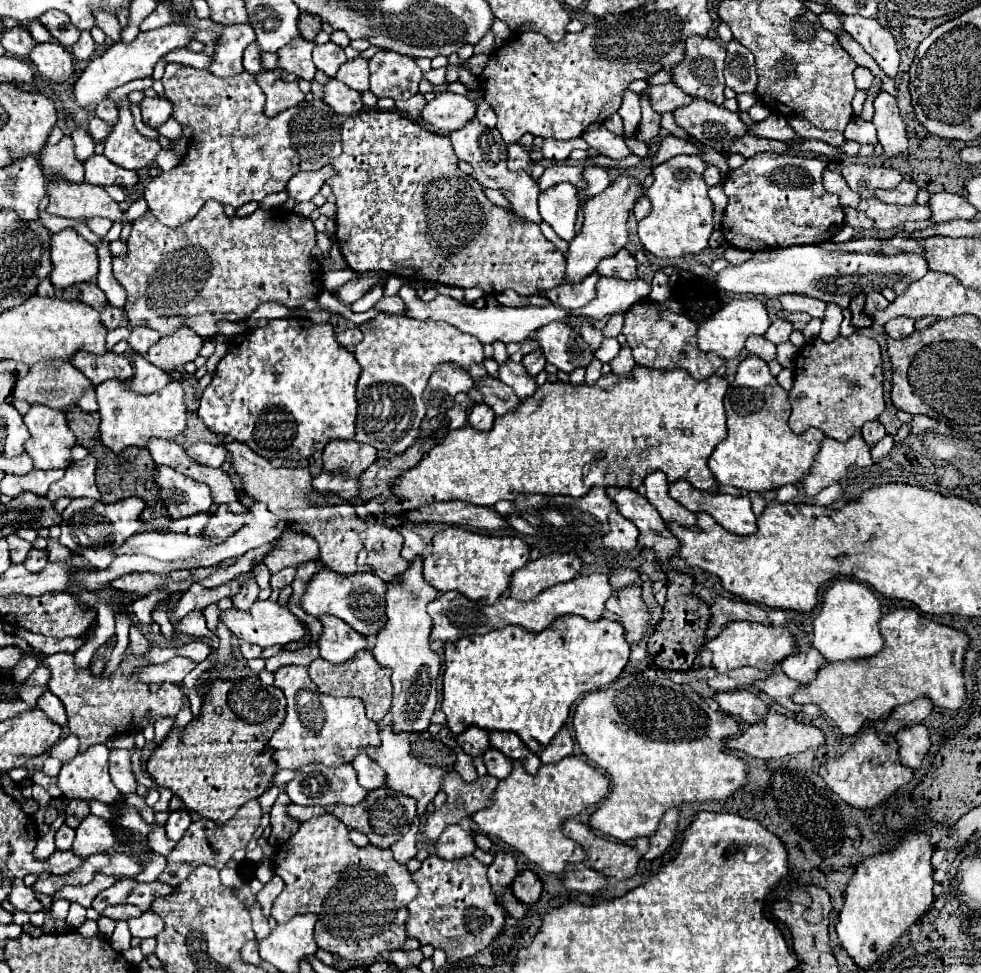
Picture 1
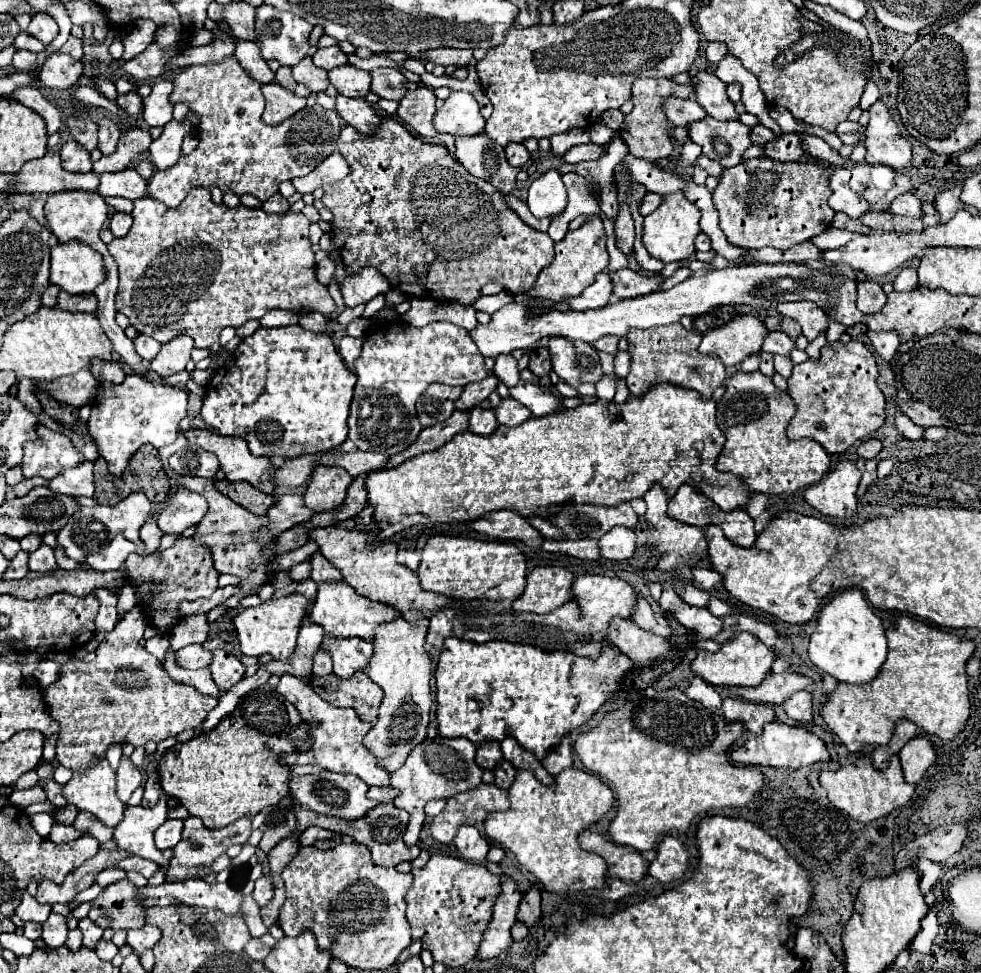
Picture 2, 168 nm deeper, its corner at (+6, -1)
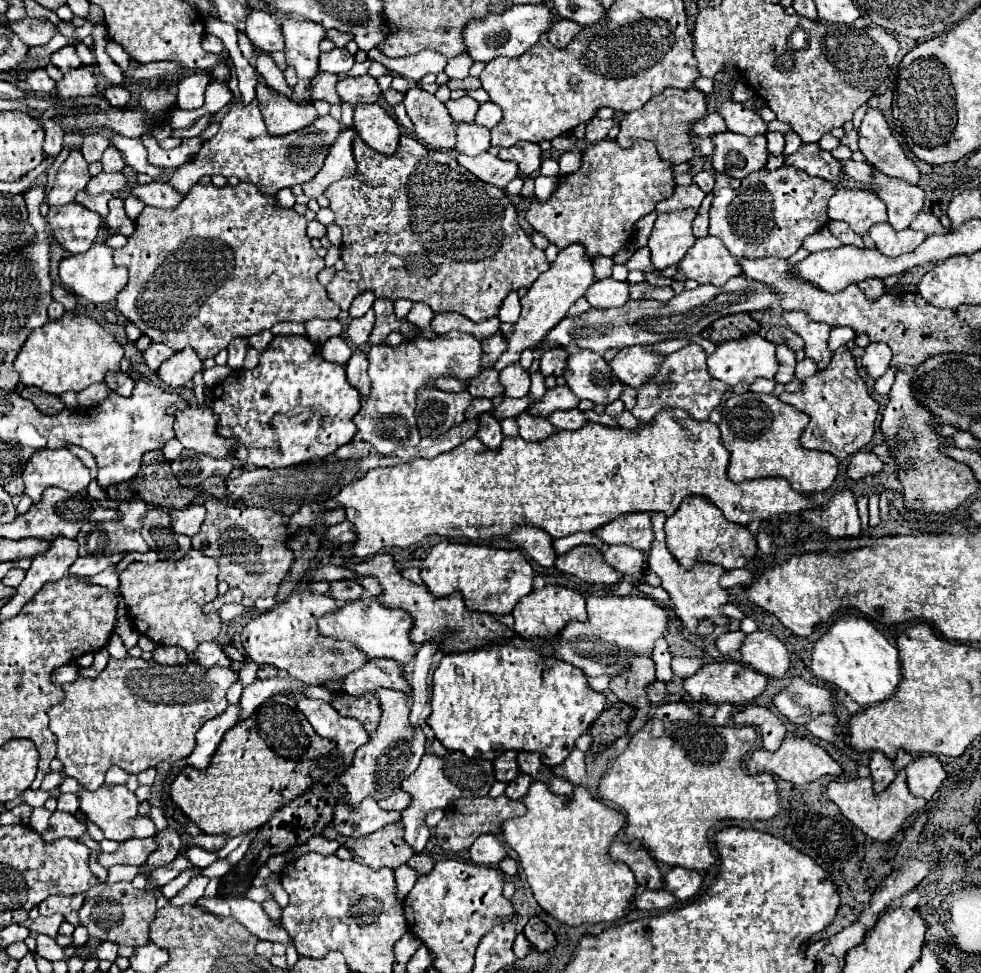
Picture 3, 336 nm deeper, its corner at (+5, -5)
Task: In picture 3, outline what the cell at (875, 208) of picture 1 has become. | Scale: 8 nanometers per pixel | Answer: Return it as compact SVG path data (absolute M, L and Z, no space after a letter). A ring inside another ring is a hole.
M887 222L873 224L869 236L875 242L875 248L887 256L901 256L905 252L911 252L927 238L923 232L915 232L911 228L895 230Z

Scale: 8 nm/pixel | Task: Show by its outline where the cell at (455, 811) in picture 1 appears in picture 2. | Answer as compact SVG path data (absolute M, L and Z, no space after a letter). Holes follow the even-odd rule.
M480 784L474 790L460 792L448 798L448 806L432 820L432 836L450 844L462 824L480 824L490 812L504 812L510 808L508 792L494 784Z

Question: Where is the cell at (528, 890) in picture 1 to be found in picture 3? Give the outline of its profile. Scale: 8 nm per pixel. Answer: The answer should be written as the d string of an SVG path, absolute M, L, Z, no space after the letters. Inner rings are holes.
M539 916L529 918L529 922L523 928L523 934L537 950L547 950L547 948L555 946L555 936L553 936L551 928Z

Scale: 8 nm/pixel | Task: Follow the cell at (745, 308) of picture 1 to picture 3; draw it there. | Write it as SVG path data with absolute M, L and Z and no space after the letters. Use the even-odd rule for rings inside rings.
M751 332L739 340L727 340L717 346L713 354L707 356L709 374L717 380L723 380L729 386L739 384L741 380L753 384L757 378L773 378L777 372L777 358L775 358L775 344L765 340L763 336Z

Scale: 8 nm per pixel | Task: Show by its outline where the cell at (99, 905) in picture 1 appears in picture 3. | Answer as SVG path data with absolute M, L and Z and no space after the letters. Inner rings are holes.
M201 896L195 906L219 916L219 918L235 918L239 924L243 924L251 934L255 934L261 940L269 940L269 942L281 942L281 944L289 944L291 938L287 938L287 932L273 924L271 918L263 912L261 904L251 902L247 898L223 898L223 896L213 896L213 898L205 898Z

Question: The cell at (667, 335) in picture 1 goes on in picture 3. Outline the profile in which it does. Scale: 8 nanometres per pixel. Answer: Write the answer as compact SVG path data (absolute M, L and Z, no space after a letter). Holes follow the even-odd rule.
M687 344L685 348L665 356L659 364L657 374L653 374L651 380L647 380L645 384L641 384L637 388L637 404L631 410L631 414L637 420L647 422L663 408L683 408L683 410L689 412L691 418L707 420L711 410L721 404L721 398L727 390L727 384L709 376L705 358L707 358L705 350L697 344Z

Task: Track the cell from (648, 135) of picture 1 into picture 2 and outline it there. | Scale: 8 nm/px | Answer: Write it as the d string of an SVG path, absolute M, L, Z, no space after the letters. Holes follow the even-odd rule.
M640 78L634 82L632 88L632 102L634 102L634 110L624 116L624 124L620 126L620 136L622 140L628 144L630 154L648 162L656 162L660 158L668 158L674 152L674 138L672 138L672 124L666 118L666 112L662 108L662 102L668 96L674 98L690 98L692 92L692 84L676 84L670 78Z

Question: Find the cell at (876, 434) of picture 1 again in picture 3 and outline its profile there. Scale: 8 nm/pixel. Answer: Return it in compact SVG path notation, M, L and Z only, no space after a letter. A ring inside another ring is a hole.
M857 452L851 456L851 462L847 466L847 474L853 478L853 480L859 480L867 474L877 474L881 470L883 462L879 460L877 454L873 452Z

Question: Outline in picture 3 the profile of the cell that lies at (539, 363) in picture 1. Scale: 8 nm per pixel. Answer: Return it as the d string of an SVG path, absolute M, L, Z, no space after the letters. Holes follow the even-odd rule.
M549 348L547 352L543 352L541 356L541 364L539 364L539 372L547 378L547 376L561 376L563 368L565 368L565 360L567 360L567 352L563 348Z

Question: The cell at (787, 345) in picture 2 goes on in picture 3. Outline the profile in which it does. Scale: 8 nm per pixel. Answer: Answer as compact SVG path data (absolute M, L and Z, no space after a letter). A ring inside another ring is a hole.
M779 344L777 346L777 362L779 362L779 370L775 374L775 382L787 384L795 372L795 364L797 364L795 352L791 348L787 348L785 344Z

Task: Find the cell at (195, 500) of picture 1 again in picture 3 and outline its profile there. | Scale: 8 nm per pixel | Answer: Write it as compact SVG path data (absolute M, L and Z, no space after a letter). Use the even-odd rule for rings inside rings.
M189 504L181 510L171 510L171 528L177 534L195 536L203 524L205 506L203 504Z

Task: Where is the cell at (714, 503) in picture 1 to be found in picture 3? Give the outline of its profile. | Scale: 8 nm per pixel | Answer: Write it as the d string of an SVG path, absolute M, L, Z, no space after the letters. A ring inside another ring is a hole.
M687 496L679 510L667 518L665 534L671 554L687 568L695 562L711 562L727 570L745 568L757 554L755 536L747 530L747 526L729 522L723 512L703 496Z

